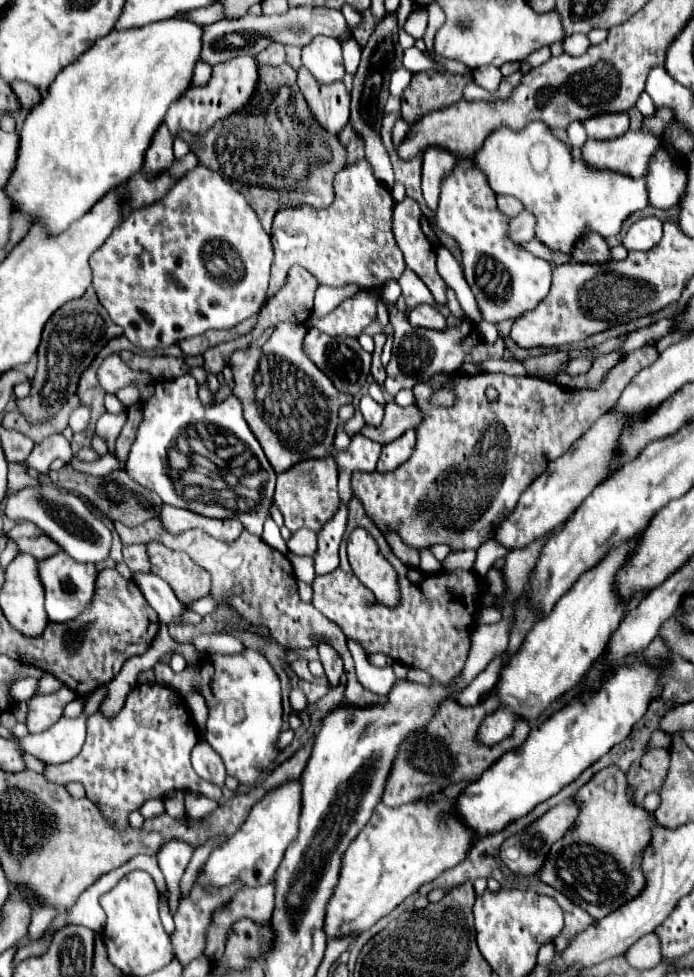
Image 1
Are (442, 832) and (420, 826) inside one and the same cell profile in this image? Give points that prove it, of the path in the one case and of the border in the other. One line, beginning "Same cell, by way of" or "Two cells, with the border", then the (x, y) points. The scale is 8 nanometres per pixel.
Same cell, by way of (431, 832)

